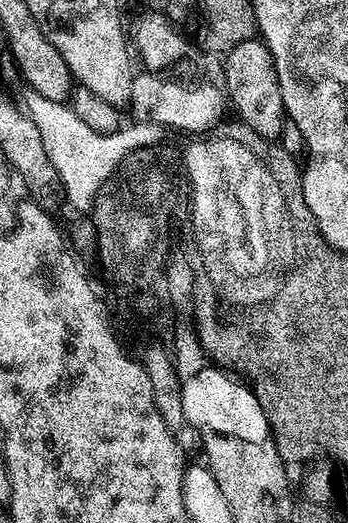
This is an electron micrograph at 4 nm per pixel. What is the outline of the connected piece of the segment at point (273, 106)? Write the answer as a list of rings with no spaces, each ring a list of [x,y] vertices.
[[[252,38],[235,45],[229,52],[224,53],[225,60],[225,84],[223,91],[231,108],[237,111],[237,116],[257,136],[262,136],[265,142],[273,142],[280,137],[283,130],[283,122],[286,119],[283,106],[283,94],[279,90],[279,74],[275,70],[273,55],[267,50],[264,40]]]

